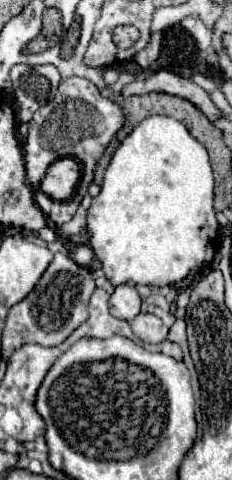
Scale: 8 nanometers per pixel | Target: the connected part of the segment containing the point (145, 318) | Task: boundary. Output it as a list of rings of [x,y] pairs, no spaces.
[[[139,313],[133,321],[131,321],[131,329],[133,333],[145,341],[145,343],[161,343],[167,337],[167,327],[163,325],[163,321],[151,313]]]

